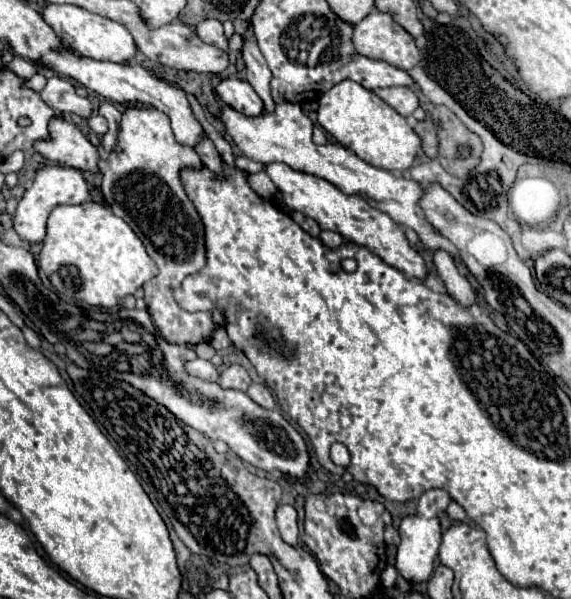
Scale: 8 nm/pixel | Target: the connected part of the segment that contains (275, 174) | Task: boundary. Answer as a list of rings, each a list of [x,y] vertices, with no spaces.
[[[268,163],[264,171],[272,179],[272,183],[276,185],[276,189],[278,189],[276,199],[282,205],[286,205],[292,211],[300,211],[306,217],[314,219],[320,225],[320,229],[336,231],[344,239],[348,239],[348,241],[352,241],[360,247],[370,249],[384,263],[402,271],[404,275],[416,277],[420,281],[426,279],[426,265],[424,265],[422,257],[408,245],[404,231],[386,213],[368,205],[360,195],[346,195],[338,187],[328,183],[326,179],[320,179],[316,175],[310,175],[310,173],[296,171],[292,167],[288,167],[286,163]]]

